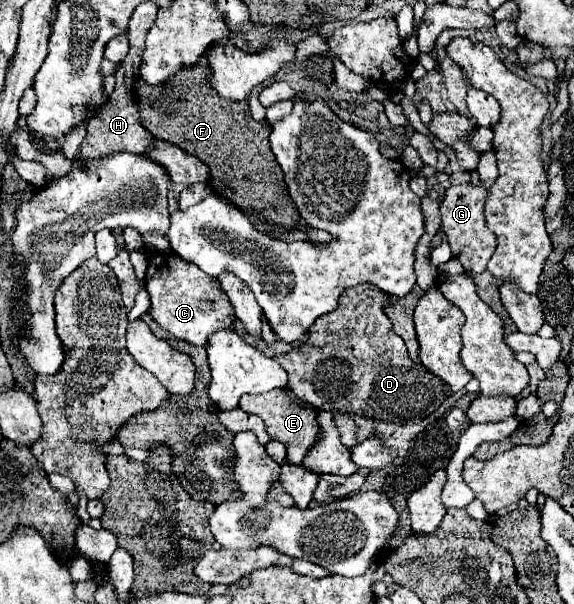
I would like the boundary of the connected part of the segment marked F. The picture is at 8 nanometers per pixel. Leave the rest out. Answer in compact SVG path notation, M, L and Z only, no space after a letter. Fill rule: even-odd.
M204 54L198 64L180 70L174 78L160 86L136 82L134 96L138 100L136 106L140 112L140 124L154 138L168 140L200 158L210 168L208 186L214 194L230 200L240 210L252 212L270 226L278 226L282 230L296 228L300 214L288 194L284 172L274 162L274 154L268 144L272 126L268 122L252 120L248 102L222 100L208 86L208 80L210 68ZM164 91L166 95L162 94ZM157 97L159 101L154 102Z

